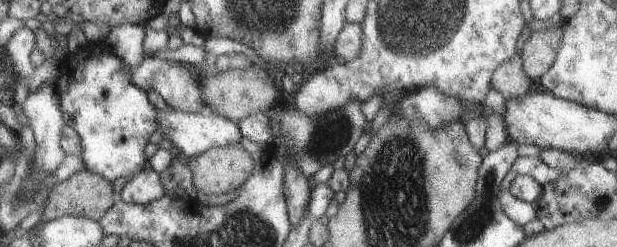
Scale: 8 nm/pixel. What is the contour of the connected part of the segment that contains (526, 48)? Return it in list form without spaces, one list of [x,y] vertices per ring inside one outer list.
[[[564,22],[553,30],[537,27],[524,42],[519,54],[521,72],[531,82],[536,83],[537,79],[552,65],[561,40],[563,24]]]

